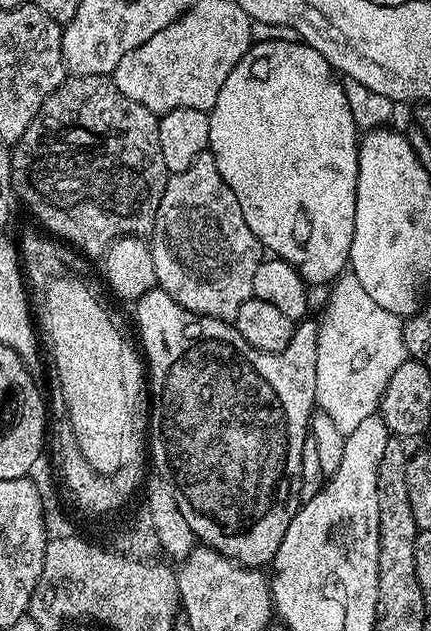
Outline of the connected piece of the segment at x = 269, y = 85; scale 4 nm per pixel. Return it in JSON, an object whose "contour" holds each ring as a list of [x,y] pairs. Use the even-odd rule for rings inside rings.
{"contour":[[[298,39],[281,41],[255,41],[250,51],[233,67],[229,79],[217,91],[217,103],[209,111],[209,152],[215,157],[217,171],[221,171],[221,179],[229,183],[233,195],[237,195],[237,203],[241,203],[241,215],[245,215],[245,223],[249,223],[249,231],[259,240],[260,246],[268,254],[280,257],[303,276],[308,286],[326,286],[334,282],[340,273],[348,268],[351,260],[351,244],[353,243],[353,223],[357,211],[357,167],[359,166],[360,130],[355,127],[353,111],[349,107],[349,99],[345,99],[343,81],[337,76],[329,62],[317,55],[313,47],[304,45]]]}

